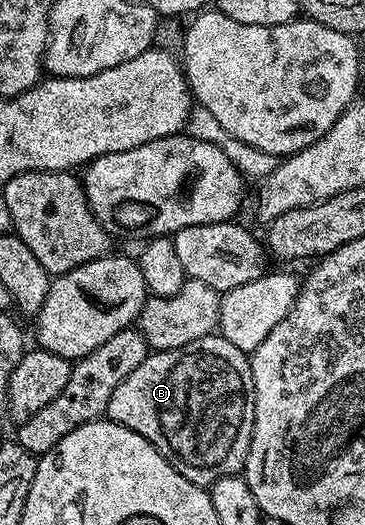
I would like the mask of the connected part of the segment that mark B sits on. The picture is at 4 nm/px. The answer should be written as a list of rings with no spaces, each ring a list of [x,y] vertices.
[[[213,333],[190,345],[169,351],[152,351],[118,389],[110,396],[106,412],[112,422],[146,437],[162,457],[186,481],[199,487],[211,488],[222,477],[240,475],[244,469],[250,437],[254,429],[254,381],[249,356],[242,349],[230,345],[223,335]]]

